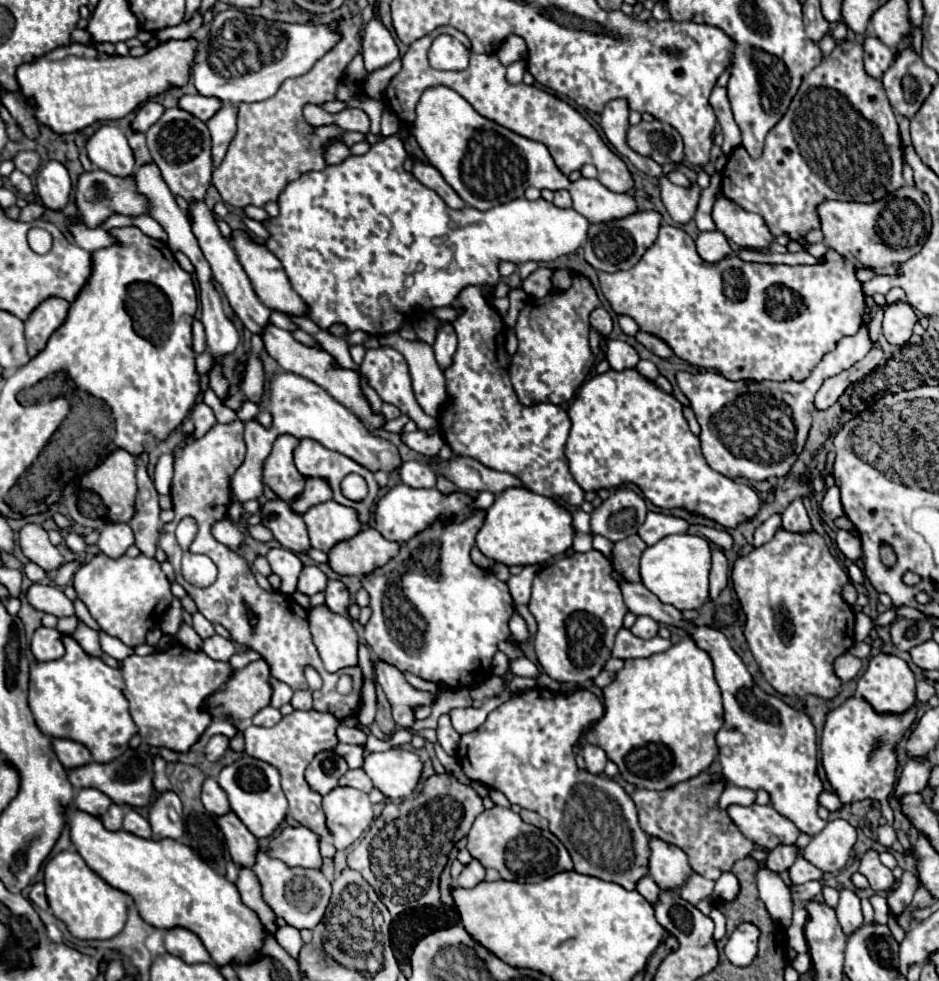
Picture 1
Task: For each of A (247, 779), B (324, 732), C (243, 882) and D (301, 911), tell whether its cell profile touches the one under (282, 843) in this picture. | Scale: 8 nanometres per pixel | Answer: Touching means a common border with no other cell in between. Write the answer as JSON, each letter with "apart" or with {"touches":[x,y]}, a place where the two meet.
{"A":{"touches":[275,833]},"B":{"touches":[311,830]},"C":"apart","D":{"touches":[288,864]}}

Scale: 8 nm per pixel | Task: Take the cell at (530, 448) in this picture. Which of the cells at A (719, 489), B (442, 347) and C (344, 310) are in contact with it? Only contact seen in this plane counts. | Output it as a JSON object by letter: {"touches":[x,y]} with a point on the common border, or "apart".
{"A":{"touches":[567,457]},"B":{"touches":[456,346]},"C":{"touches":[463,288]}}

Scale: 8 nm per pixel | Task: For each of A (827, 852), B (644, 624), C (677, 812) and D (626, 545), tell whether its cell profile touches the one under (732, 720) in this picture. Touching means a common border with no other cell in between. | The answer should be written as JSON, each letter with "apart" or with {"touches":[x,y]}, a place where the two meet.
{"A":{"touches":[820,830]},"B":{"touches":[651,618]},"C":{"touches":[723,777]},"D":{"touches":[623,575]}}

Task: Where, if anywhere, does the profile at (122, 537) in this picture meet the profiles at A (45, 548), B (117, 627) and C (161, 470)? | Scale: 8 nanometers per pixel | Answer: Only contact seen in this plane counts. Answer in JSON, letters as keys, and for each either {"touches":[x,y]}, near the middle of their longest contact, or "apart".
{"A":"apart","B":{"touches":[110,556]},"C":"apart"}

